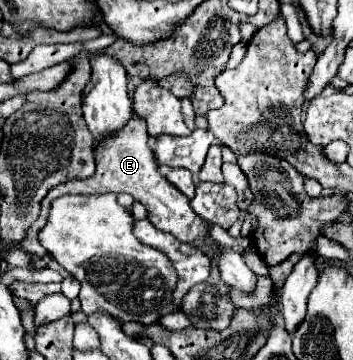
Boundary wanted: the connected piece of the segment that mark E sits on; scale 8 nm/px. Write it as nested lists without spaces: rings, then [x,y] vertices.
[[[135,114],[133,118],[129,120],[129,124],[115,136],[103,140],[103,146],[97,146],[95,150],[95,160],[97,160],[97,172],[93,178],[87,178],[87,180],[69,180],[65,184],[59,184],[55,190],[51,190],[43,202],[41,202],[41,214],[39,214],[39,220],[29,228],[27,232],[27,238],[21,242],[21,248],[33,256],[39,256],[43,258],[45,256],[45,250],[43,246],[39,244],[39,230],[45,226],[47,218],[49,218],[49,210],[51,210],[51,202],[59,196],[65,196],[65,194],[105,194],[105,192],[111,192],[111,194],[121,194],[121,192],[127,192],[131,194],[137,202],[141,202],[145,208],[147,208],[147,214],[149,214],[149,222],[157,228],[157,230],[163,230],[167,234],[173,234],[175,238],[179,238],[179,242],[187,242],[191,246],[195,246],[195,242],[203,242],[203,238],[209,238],[209,224],[199,218],[191,206],[189,206],[189,198],[185,194],[181,194],[175,186],[171,186],[161,174],[159,174],[159,168],[157,168],[157,162],[155,162],[155,156],[153,156],[153,150],[149,148],[147,144],[149,140],[149,134],[147,134],[147,128],[145,128],[145,122],[139,120]]]

